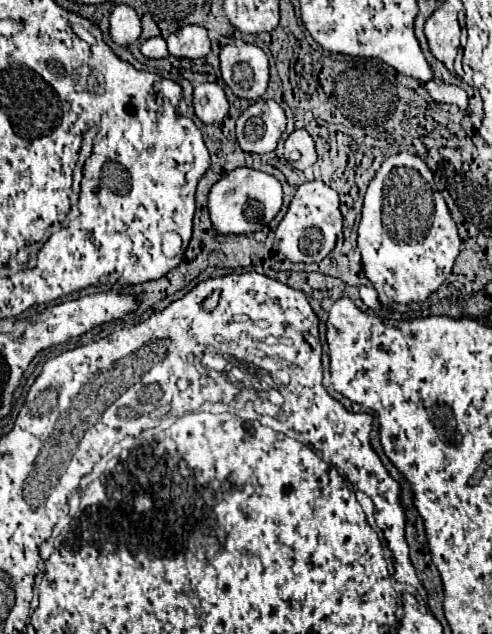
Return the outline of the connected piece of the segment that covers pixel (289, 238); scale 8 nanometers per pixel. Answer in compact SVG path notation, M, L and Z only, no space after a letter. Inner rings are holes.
M310 180L298 186L290 208L276 228L278 250L290 262L320 262L334 248L338 234L342 232L342 214L338 208L340 200L336 190L326 186L322 180Z

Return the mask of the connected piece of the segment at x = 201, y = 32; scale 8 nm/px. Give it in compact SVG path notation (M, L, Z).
M184 26L172 36L168 36L168 52L178 58L202 58L210 54L212 46L204 26Z

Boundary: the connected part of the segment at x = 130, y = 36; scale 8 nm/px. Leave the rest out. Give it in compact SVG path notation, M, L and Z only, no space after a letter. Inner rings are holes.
M118 4L110 16L110 36L120 46L130 46L140 38L142 26L136 10L126 4Z

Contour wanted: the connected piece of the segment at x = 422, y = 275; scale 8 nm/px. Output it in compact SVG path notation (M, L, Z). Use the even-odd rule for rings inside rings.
M398 152L382 162L366 190L362 220L358 224L358 250L362 252L364 274L374 284L382 302L408 304L426 300L426 296L446 280L456 256L460 254L458 228L442 194L434 188L432 182L434 174L426 166L424 158L410 152Z

